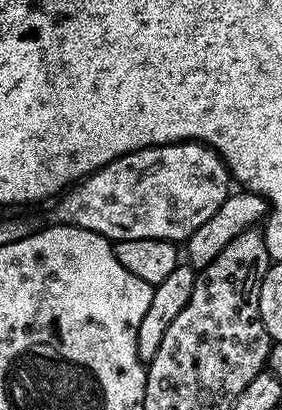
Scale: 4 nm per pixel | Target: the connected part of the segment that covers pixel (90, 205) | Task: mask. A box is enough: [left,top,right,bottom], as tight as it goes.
[48,141,232,243]

